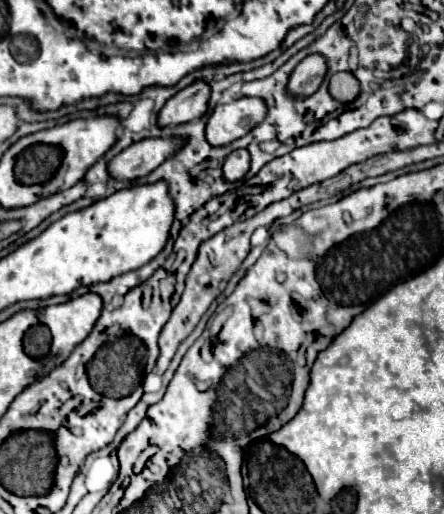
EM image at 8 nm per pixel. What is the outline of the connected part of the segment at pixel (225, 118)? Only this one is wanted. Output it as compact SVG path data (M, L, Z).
M242 96L230 104L218 104L206 126L206 140L212 146L226 146L248 134L266 118L266 114L266 102L254 96Z

